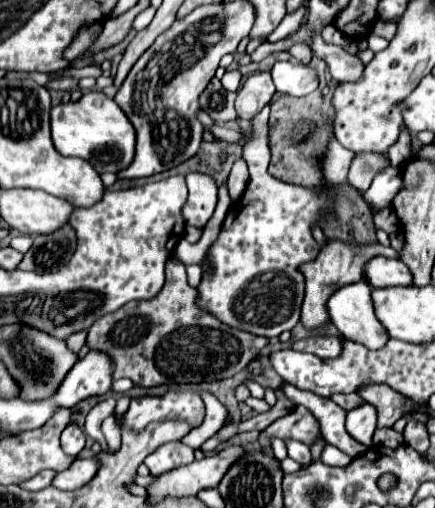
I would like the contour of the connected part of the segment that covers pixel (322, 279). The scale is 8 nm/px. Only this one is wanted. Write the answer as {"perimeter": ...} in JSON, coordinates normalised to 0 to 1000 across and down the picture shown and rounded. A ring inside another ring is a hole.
{"perimeter":[[[756,470],[724,514],[710,514],[710,518],[697,518],[687,526],[687,533],[697,537],[701,545],[701,589],[697,589],[697,604],[692,604],[692,632],[706,648],[724,648],[724,644],[738,644],[752,636],[752,608],[747,608],[747,596],[752,596],[752,585],[761,581],[761,573],[798,561],[798,557],[816,557],[830,549],[830,522],[844,518],[844,510],[862,506],[862,502],[890,502],[890,506],[903,506],[913,510],[913,498],[908,490],[899,486],[880,486],[871,474],[867,478],[848,478],[848,482],[811,482],[811,478],[789,478],[779,470]]]}

